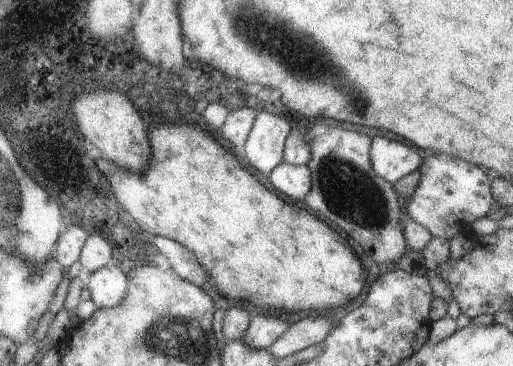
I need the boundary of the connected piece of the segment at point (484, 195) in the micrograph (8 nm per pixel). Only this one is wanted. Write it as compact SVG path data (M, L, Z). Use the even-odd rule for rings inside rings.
M436 154L424 159L419 171L418 184L407 199L406 214L426 227L432 237L450 240L458 232L462 233L469 228L475 219L485 216L488 212L493 198L486 170L460 158L444 158L441 154Z

